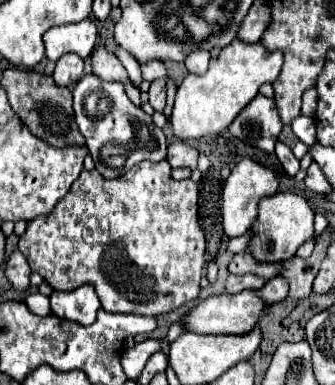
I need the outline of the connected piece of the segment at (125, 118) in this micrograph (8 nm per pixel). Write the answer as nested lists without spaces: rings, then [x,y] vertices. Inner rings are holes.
[[[86,74],[76,86],[74,86],[74,114],[76,124],[86,138],[90,156],[94,158],[96,170],[106,178],[118,178],[124,172],[128,172],[134,164],[140,164],[144,160],[164,160],[166,158],[166,136],[160,128],[154,126],[152,116],[142,112],[128,94],[124,92],[122,84],[116,82],[102,82],[92,74]],[[140,128],[148,128],[150,138],[146,144],[138,146],[138,132]]]

